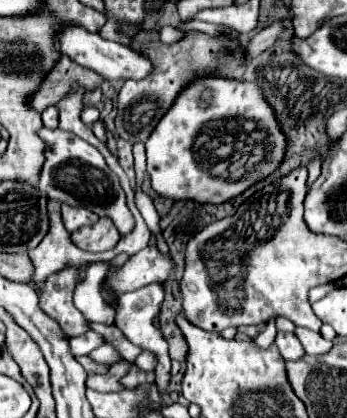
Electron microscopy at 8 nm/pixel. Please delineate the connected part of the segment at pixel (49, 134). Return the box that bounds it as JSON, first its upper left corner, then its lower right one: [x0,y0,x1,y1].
[38,127,134,237]

